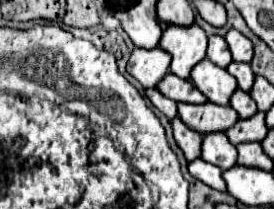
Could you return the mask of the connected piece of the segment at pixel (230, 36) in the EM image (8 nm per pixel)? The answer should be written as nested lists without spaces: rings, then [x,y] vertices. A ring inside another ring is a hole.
[[[229,30],[227,36],[225,36],[227,44],[229,44],[229,50],[231,50],[231,56],[235,62],[251,62],[253,58],[253,44],[249,42],[247,36],[243,36],[239,30]]]

